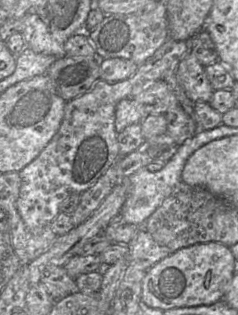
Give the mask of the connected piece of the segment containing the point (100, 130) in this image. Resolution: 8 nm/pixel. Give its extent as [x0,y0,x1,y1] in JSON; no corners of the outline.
[16,37,191,234]

